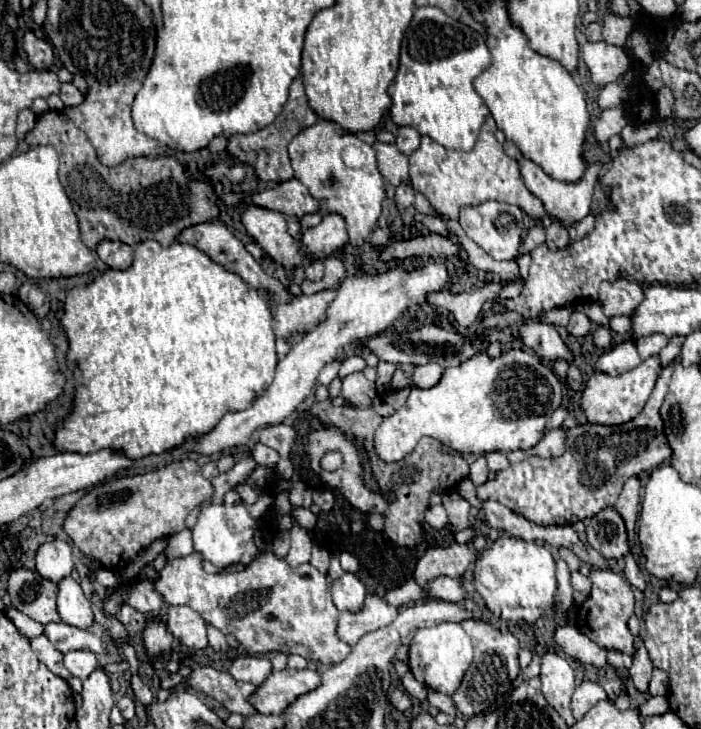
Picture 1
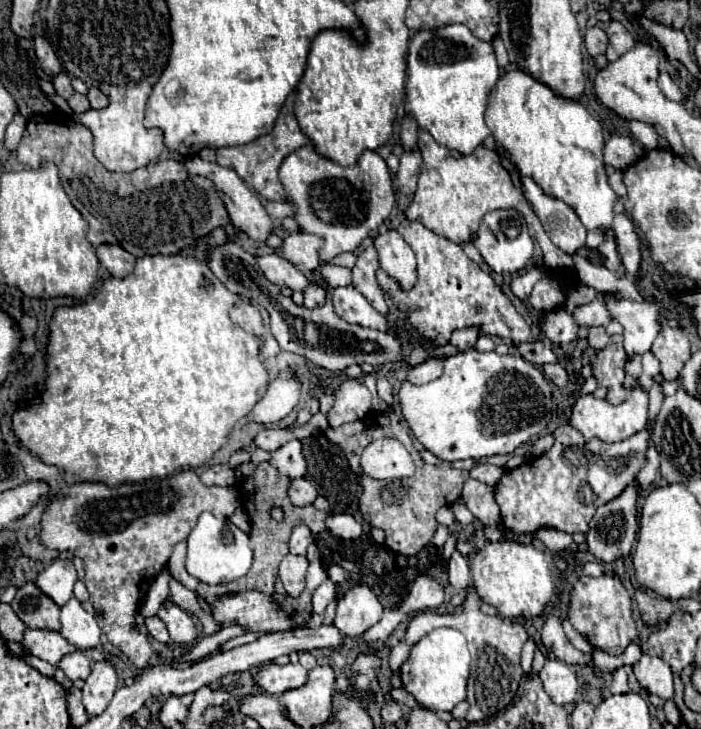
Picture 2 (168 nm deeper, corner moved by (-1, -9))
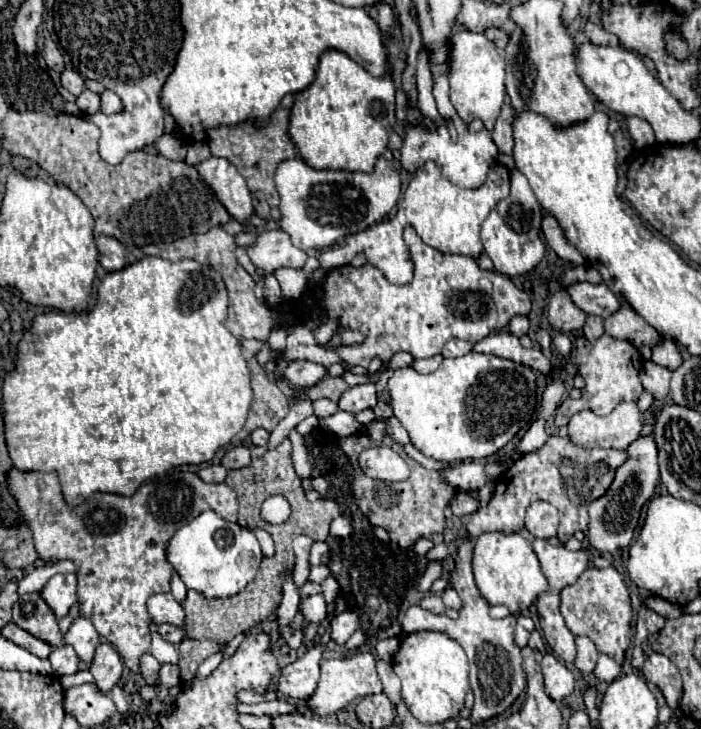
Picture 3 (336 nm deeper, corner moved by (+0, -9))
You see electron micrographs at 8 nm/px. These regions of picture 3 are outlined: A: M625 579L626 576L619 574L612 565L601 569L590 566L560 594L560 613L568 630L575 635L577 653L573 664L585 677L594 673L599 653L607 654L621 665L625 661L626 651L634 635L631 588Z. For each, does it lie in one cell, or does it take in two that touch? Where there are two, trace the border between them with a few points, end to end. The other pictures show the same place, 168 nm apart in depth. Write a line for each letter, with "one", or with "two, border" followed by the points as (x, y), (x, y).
A: two, border (575, 637), (579, 634), (585, 635), (593, 643), (598, 653)

